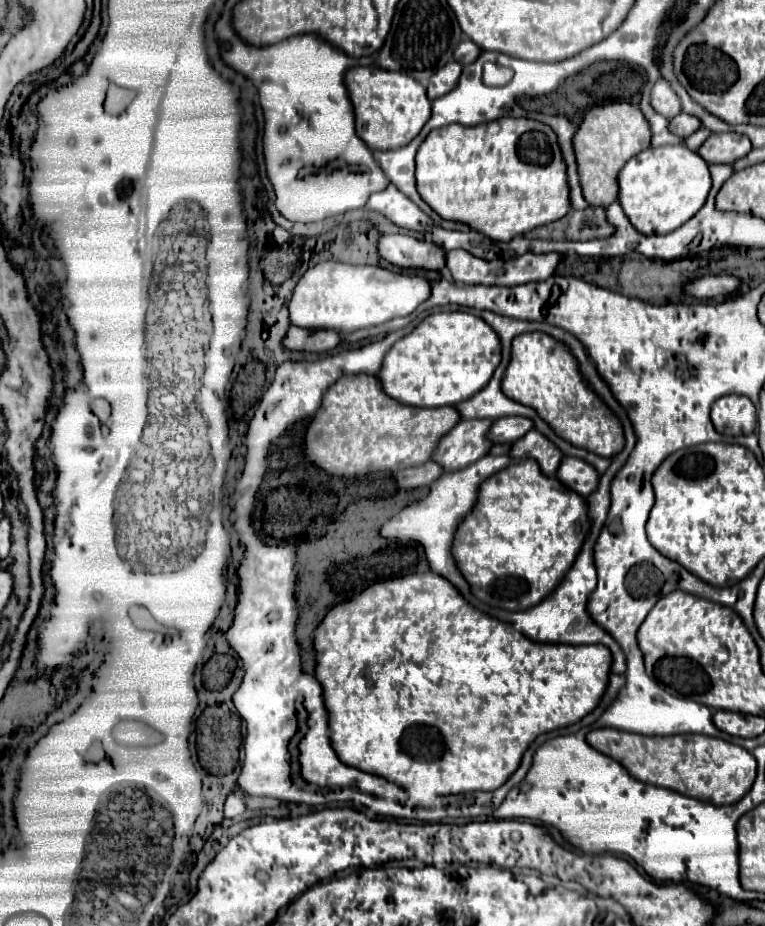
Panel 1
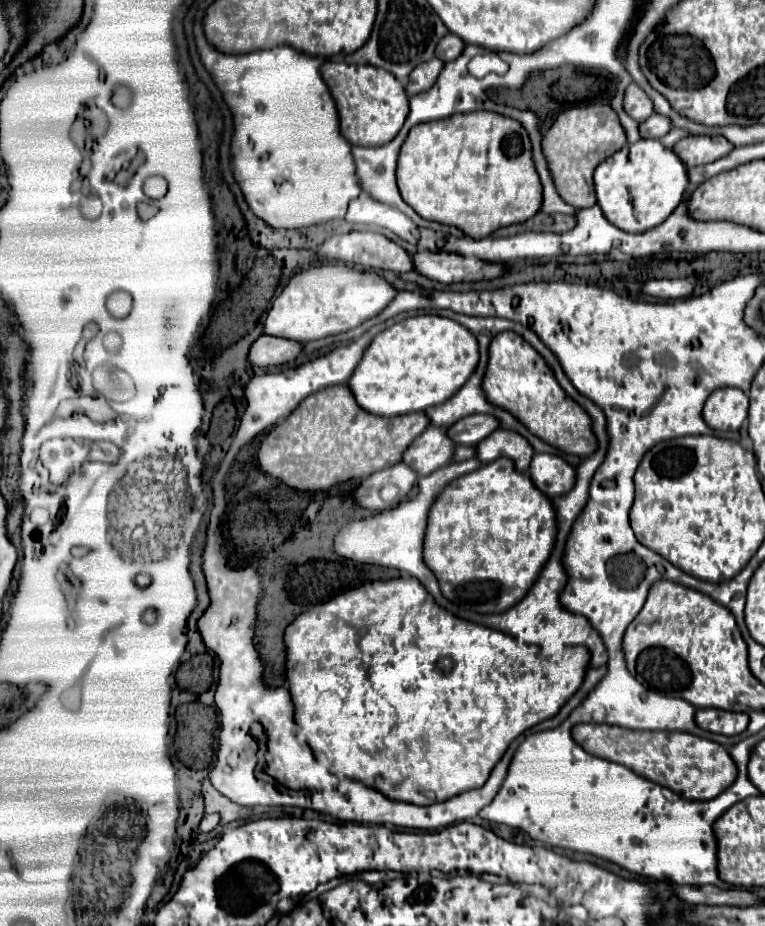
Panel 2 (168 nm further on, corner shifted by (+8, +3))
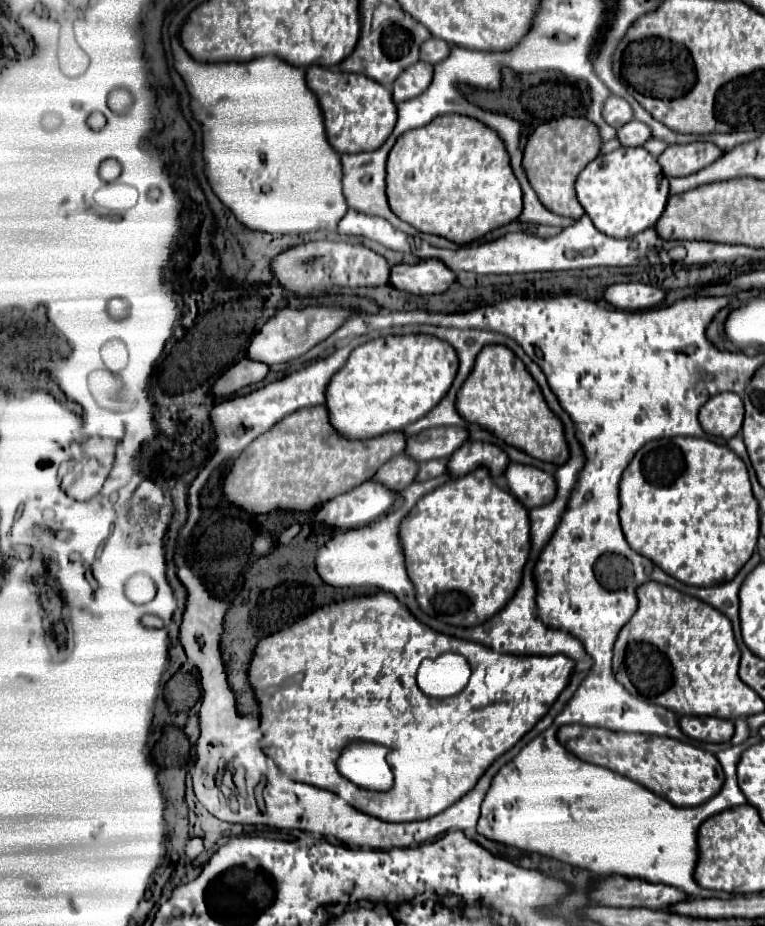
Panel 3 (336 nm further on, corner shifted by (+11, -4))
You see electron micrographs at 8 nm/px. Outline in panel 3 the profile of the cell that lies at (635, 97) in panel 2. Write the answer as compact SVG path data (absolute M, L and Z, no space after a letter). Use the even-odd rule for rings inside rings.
M611 95L607 99L605 107L603 107L603 117L605 117L605 121L611 127L619 129L619 127L623 127L625 123L629 123L633 119L633 109L631 109L631 105L623 97Z

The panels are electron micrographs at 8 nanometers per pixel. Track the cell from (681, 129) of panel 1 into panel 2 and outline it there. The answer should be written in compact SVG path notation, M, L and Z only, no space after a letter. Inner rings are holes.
M652 114L638 126L638 130L642 138L662 138L670 130L670 120L666 116L660 118L660 114Z

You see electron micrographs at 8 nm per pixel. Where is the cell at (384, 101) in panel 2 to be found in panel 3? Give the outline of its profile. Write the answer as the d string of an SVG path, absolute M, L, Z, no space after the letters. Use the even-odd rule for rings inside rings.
M311 65L305 73L309 89L317 95L325 117L325 131L331 147L339 153L361 153L379 149L397 123L397 105L391 91L381 83L357 75L331 71L321 65Z

